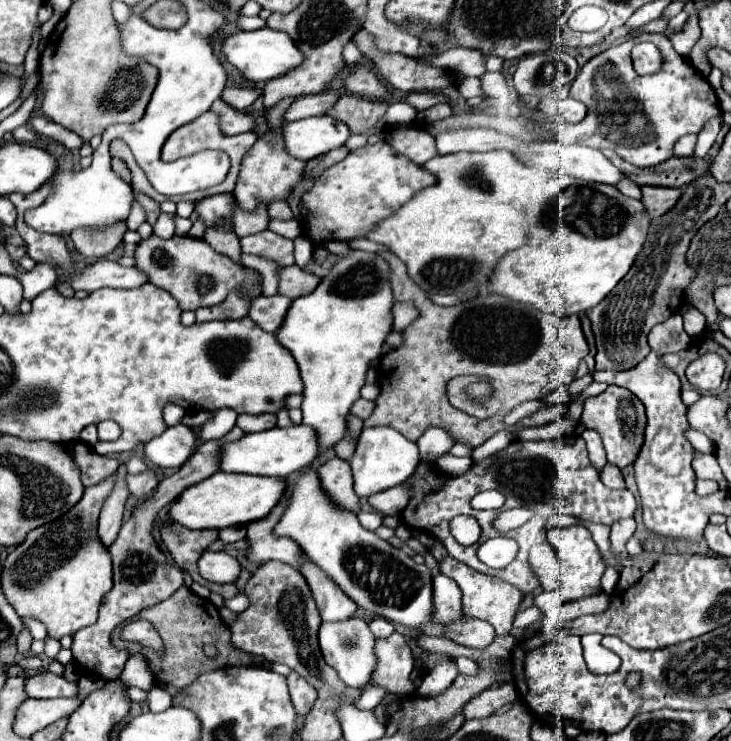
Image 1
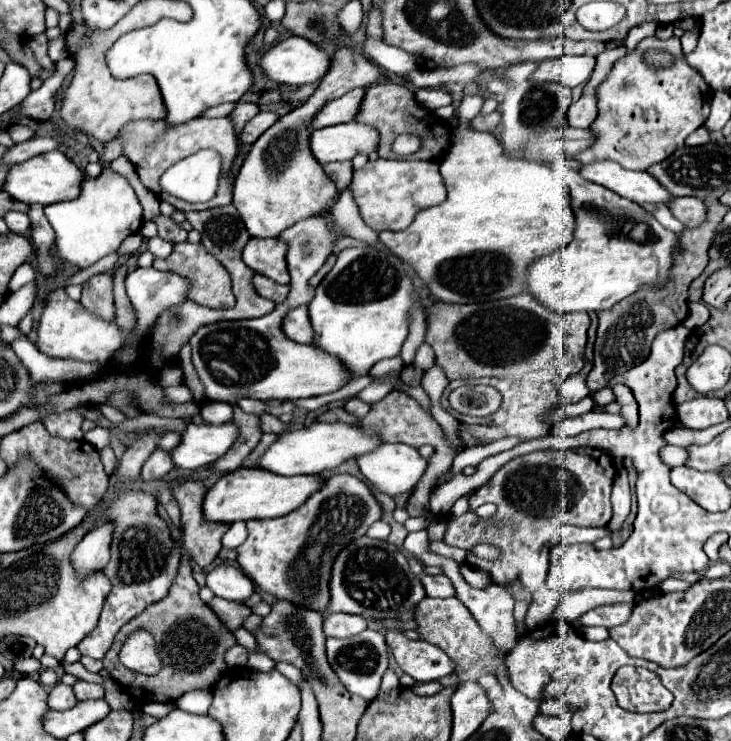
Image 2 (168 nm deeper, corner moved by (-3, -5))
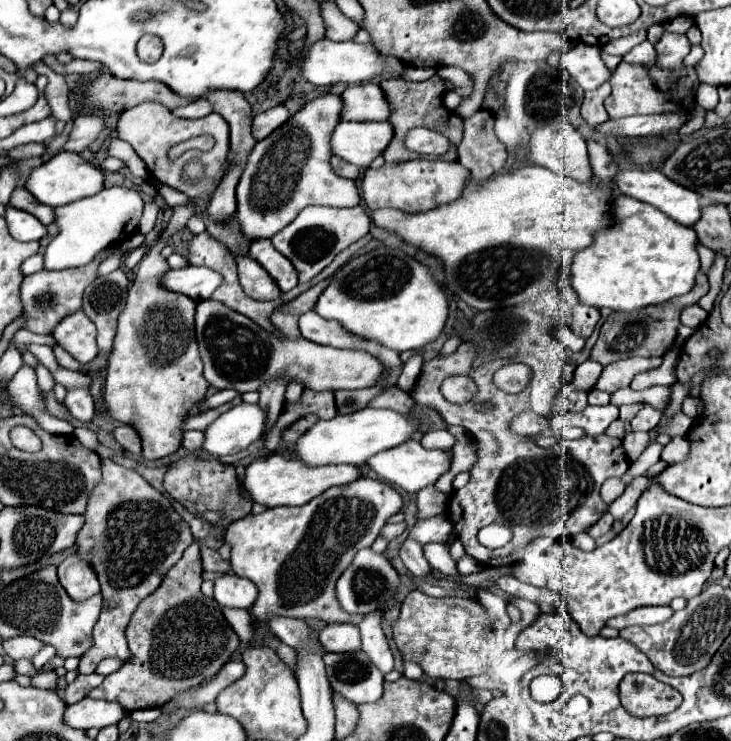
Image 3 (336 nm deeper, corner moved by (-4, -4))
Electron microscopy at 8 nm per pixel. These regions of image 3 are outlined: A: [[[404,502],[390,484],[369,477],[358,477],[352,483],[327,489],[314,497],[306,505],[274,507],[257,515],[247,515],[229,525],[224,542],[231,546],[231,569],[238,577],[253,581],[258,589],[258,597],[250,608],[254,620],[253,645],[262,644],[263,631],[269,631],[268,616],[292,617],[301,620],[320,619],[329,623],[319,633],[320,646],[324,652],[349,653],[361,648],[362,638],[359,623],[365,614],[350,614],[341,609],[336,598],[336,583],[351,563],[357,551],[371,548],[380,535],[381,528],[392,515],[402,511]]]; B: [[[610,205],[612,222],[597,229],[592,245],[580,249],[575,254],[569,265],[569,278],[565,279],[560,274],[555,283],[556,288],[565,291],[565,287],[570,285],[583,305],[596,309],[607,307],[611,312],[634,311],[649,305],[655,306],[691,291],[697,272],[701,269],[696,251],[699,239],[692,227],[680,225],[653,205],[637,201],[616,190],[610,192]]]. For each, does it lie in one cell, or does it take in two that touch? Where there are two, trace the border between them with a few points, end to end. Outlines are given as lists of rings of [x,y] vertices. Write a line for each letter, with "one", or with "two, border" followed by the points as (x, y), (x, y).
A: two, border (329, 624), (351, 622), (357, 625)
B: one

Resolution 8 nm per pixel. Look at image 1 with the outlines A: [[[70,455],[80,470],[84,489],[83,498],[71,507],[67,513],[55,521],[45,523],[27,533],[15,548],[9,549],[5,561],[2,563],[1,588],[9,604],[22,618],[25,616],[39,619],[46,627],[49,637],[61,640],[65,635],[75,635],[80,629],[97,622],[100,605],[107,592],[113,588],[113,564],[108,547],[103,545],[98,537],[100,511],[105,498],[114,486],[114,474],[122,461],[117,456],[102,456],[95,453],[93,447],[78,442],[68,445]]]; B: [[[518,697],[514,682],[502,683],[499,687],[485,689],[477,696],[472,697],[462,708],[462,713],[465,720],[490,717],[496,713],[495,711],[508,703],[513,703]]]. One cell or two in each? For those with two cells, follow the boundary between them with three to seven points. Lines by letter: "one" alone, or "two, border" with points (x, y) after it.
A: two, border (113, 476), (110, 475), (100, 483), (86, 487)
B: one

